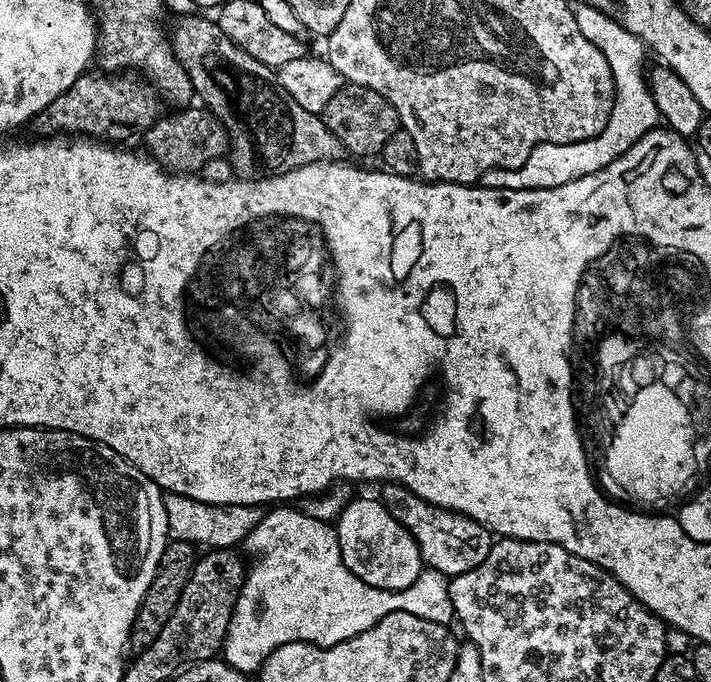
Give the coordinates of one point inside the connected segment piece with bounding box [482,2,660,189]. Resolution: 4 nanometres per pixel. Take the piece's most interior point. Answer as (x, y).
(633, 115)

